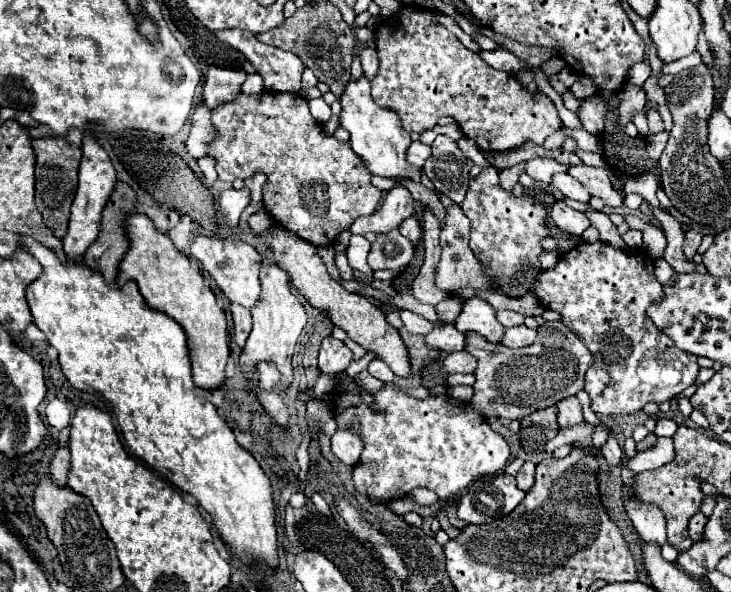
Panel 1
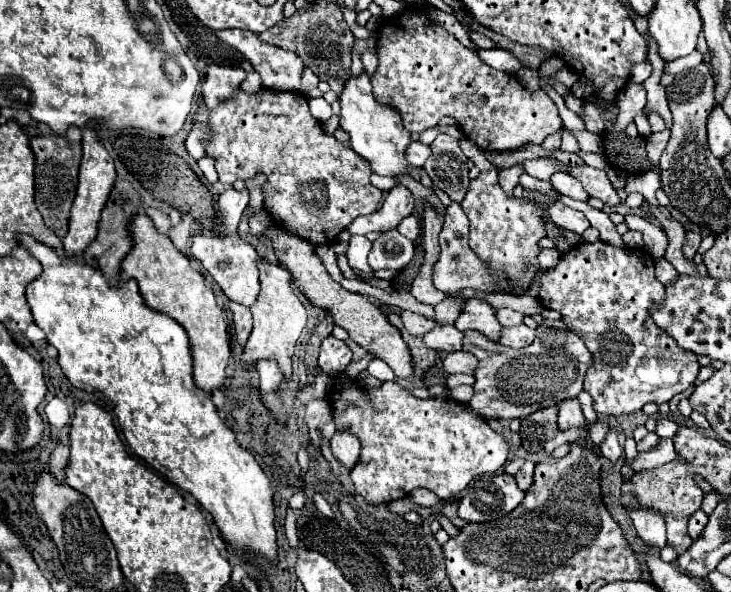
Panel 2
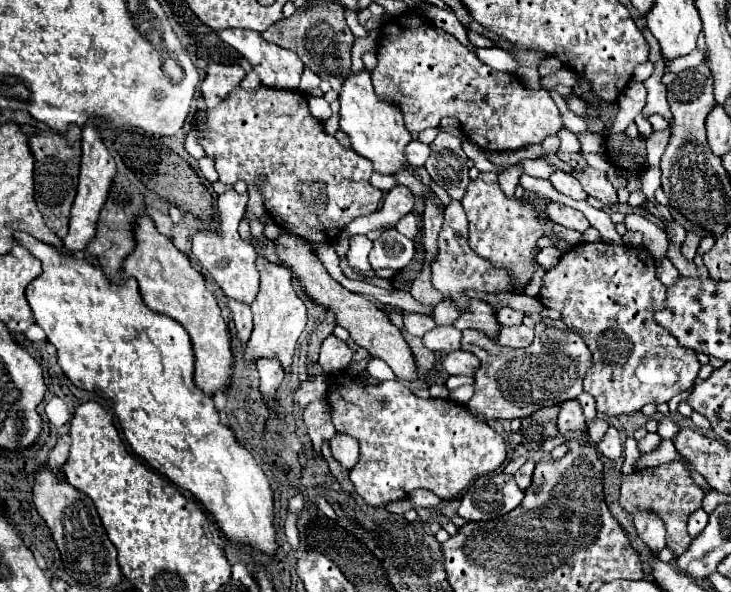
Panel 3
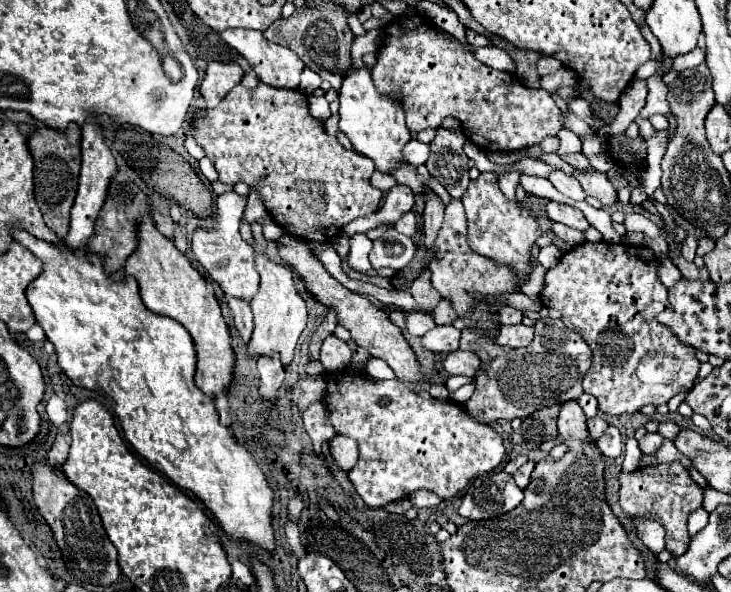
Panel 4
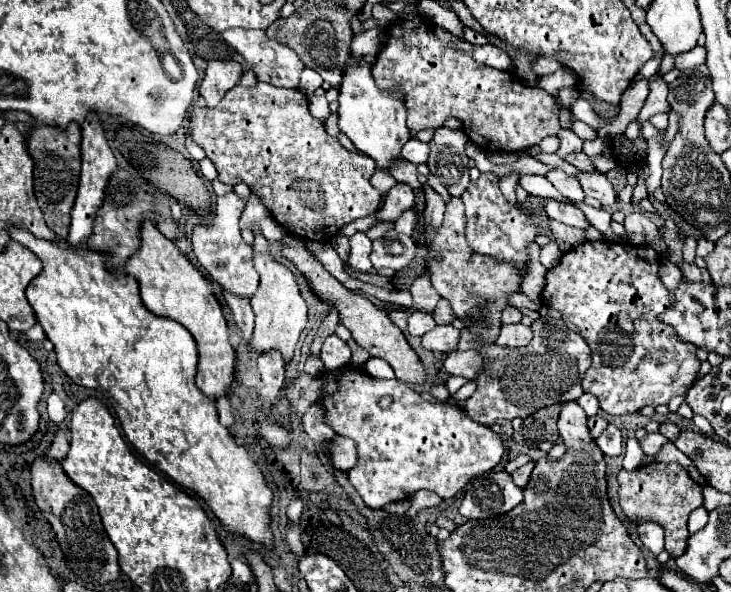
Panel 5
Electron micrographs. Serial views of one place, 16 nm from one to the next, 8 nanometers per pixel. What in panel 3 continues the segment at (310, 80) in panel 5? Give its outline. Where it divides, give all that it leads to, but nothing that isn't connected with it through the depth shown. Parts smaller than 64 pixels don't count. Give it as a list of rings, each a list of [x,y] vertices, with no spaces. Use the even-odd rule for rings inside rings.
[[[304,68],[302,84],[300,84],[300,92],[310,92],[310,90],[318,88],[318,84],[320,84],[320,78],[318,78],[310,68]]]

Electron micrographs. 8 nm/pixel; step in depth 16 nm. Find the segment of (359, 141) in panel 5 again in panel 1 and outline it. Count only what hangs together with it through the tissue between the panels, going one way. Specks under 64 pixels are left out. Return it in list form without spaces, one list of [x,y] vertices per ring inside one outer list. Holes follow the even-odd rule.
[[[362,76],[360,80],[350,80],[344,96],[342,96],[342,114],[340,114],[340,126],[350,132],[350,148],[358,154],[364,168],[374,176],[386,176],[396,182],[402,178],[410,178],[414,182],[420,182],[420,168],[408,164],[406,150],[410,146],[410,134],[404,132],[396,112],[378,108],[372,102],[370,94],[370,82]]]

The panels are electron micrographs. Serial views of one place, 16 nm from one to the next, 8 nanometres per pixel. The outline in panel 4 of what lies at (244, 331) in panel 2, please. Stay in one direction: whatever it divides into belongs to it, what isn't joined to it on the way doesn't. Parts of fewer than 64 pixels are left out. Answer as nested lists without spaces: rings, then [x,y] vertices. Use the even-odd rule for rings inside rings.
[[[228,296],[228,308],[232,312],[232,318],[234,318],[234,324],[236,324],[236,330],[242,338],[242,342],[248,342],[252,336],[252,328],[254,328],[254,322],[252,322],[254,316],[252,316],[250,304],[244,300],[236,300],[236,298]]]

